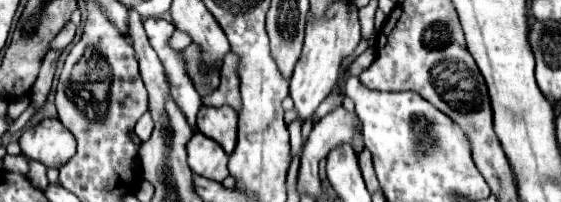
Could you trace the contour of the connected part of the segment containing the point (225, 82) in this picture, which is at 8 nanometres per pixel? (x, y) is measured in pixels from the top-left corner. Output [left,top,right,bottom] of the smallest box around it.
[202,52,240,112]

